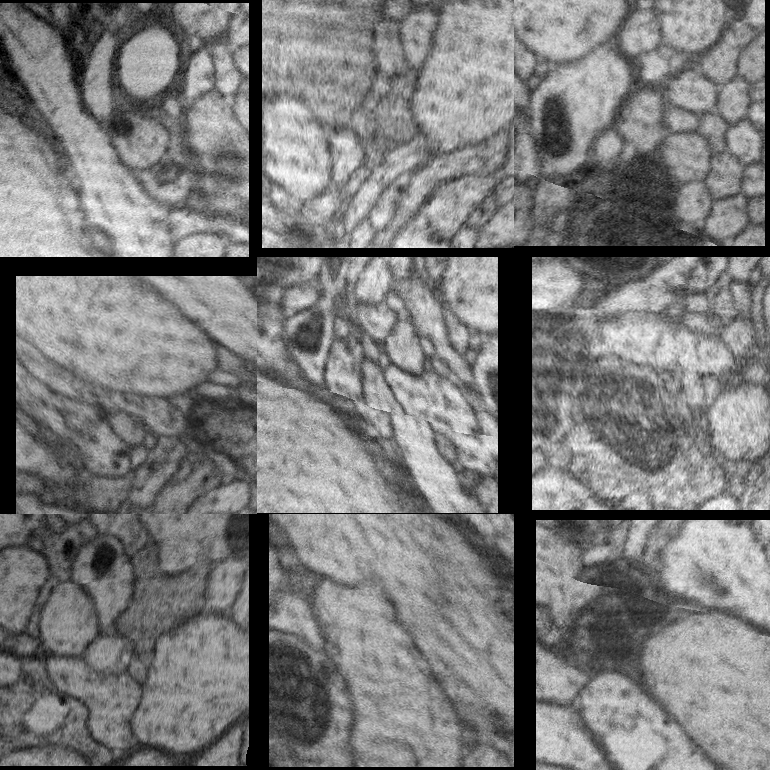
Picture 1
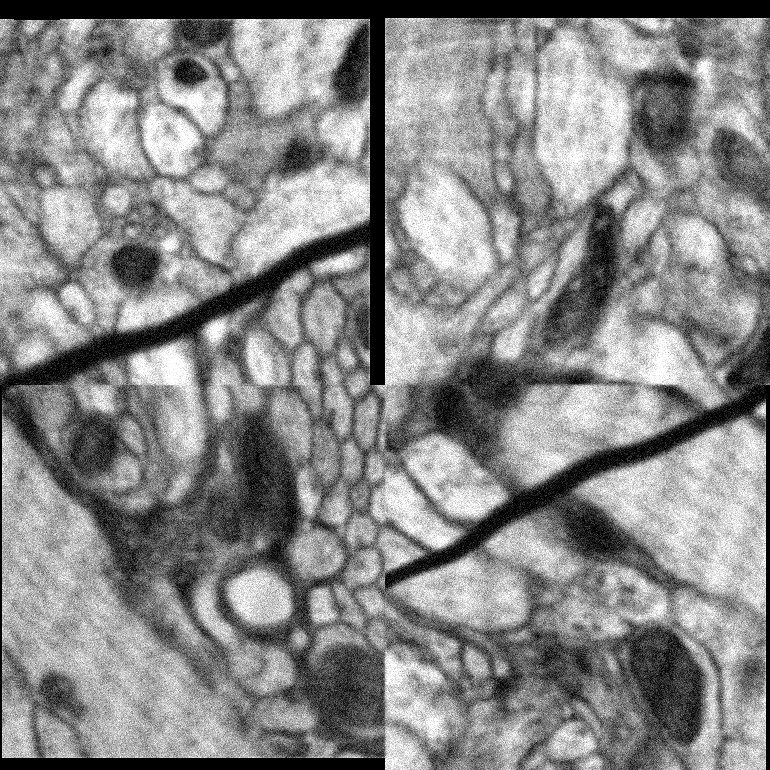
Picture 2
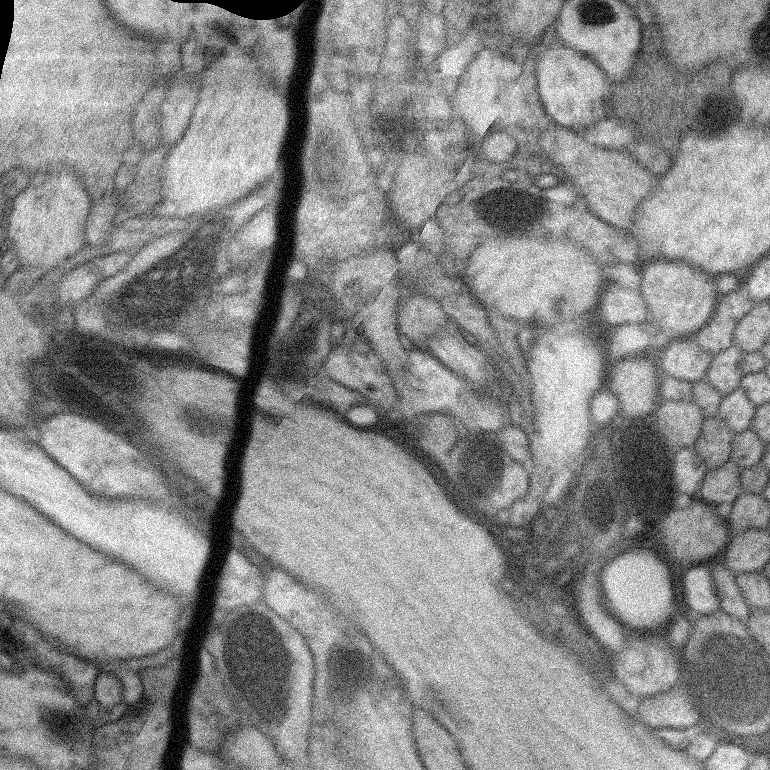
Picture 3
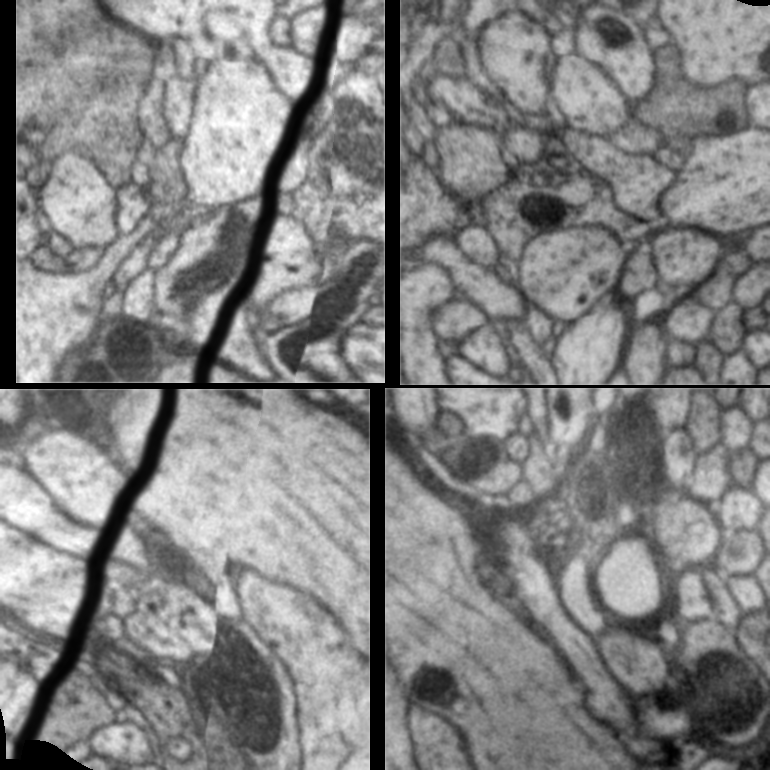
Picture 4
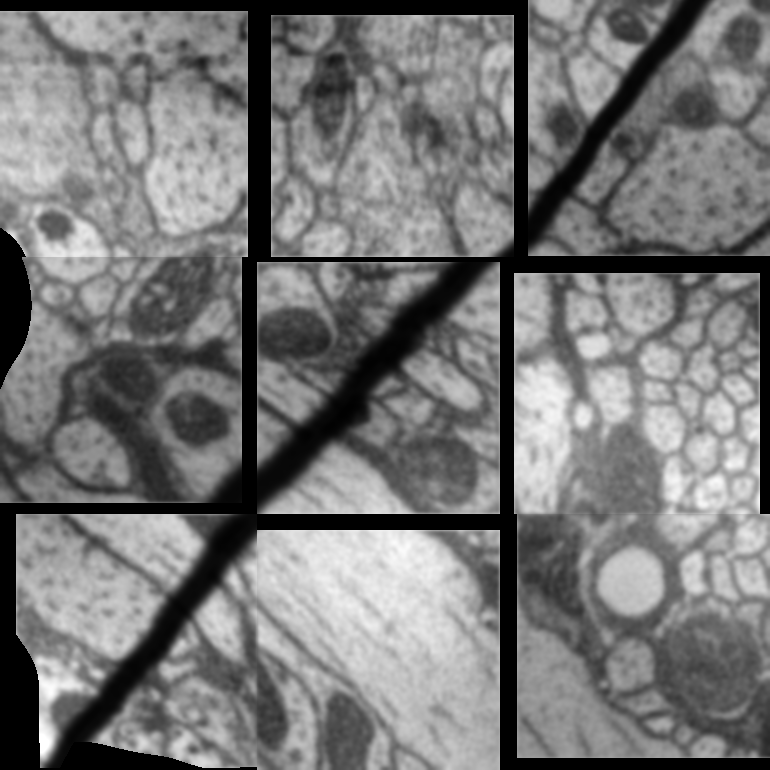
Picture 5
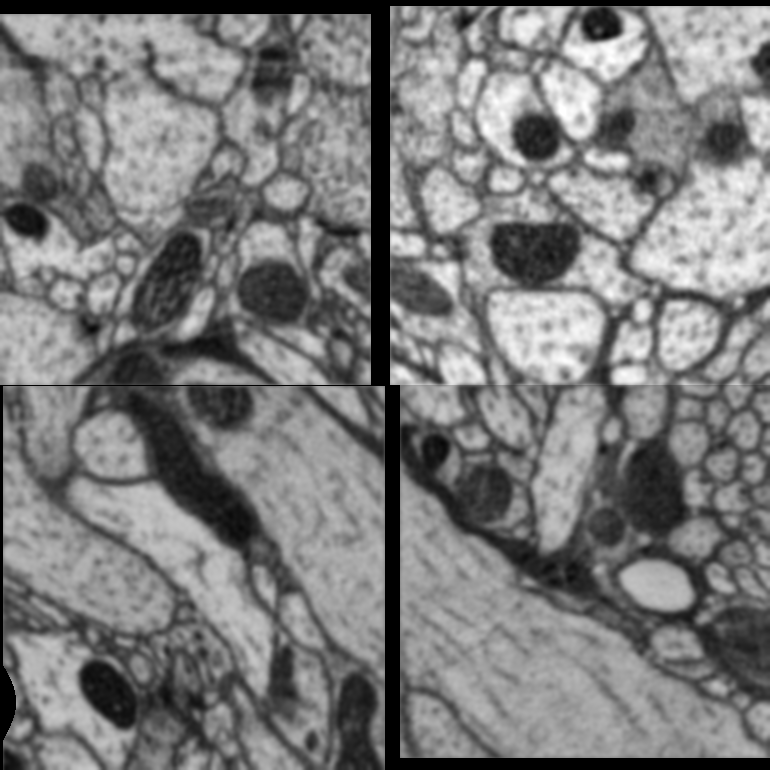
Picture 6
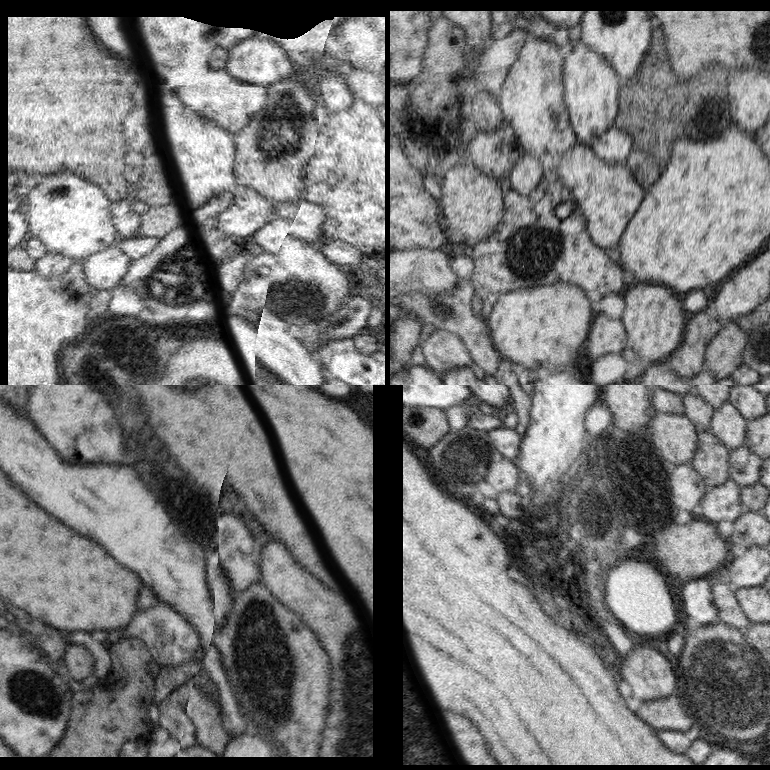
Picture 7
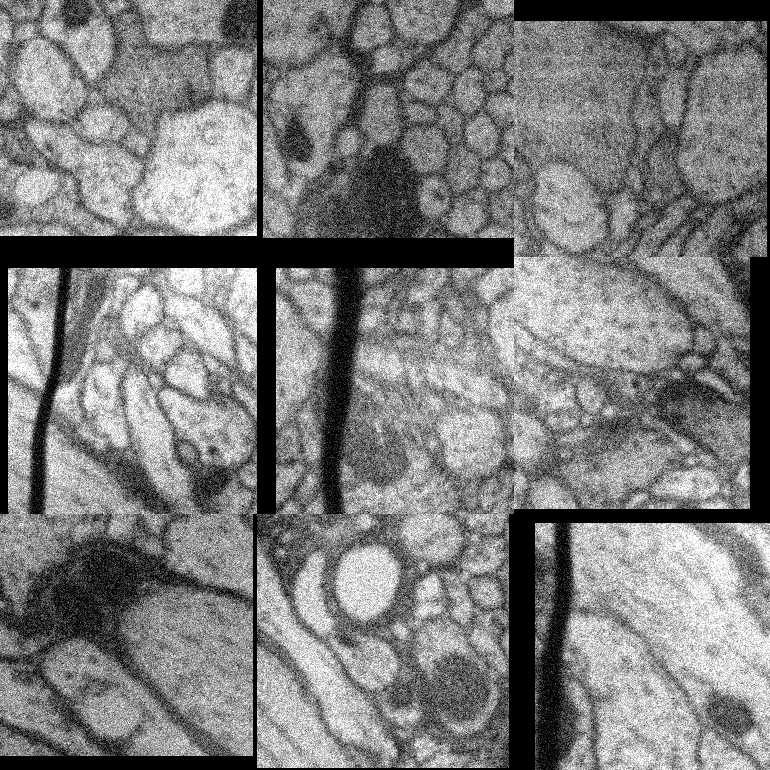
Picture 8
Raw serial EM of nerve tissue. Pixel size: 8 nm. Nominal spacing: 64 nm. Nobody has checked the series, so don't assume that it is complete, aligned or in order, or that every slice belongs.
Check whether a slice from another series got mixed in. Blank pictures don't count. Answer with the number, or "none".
none

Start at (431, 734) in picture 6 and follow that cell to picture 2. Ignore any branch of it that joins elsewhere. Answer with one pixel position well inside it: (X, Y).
(58, 742)

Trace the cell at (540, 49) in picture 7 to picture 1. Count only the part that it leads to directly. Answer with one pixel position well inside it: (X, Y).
(16, 573)

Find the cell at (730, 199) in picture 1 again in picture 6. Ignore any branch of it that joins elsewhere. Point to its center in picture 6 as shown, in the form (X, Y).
(734, 498)

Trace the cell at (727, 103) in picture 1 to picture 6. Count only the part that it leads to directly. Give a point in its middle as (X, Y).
(739, 389)

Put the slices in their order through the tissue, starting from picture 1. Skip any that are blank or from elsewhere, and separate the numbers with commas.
1, 8, 4, 2, 3, 7, 5, 6

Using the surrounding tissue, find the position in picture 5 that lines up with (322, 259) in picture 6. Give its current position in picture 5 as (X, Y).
(350, 302)

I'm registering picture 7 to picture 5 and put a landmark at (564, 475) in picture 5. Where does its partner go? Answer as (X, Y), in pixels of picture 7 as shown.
(570, 468)

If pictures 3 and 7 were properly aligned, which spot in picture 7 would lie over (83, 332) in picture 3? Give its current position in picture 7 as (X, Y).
(116, 308)

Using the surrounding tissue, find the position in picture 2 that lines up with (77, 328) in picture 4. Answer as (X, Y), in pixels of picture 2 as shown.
(434, 361)

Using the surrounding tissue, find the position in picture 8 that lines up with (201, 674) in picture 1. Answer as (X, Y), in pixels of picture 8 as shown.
(222, 155)

